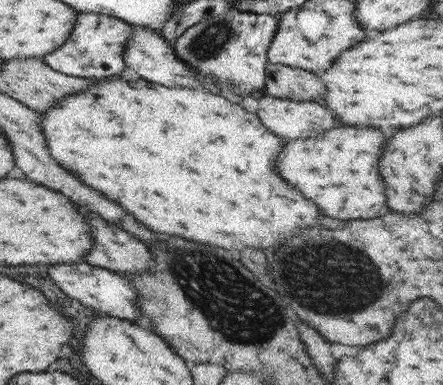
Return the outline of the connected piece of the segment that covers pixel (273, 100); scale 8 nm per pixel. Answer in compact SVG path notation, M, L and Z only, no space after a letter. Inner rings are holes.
M266 94L260 97L255 114L268 130L286 140L292 140L316 137L346 125L324 108L326 106L316 101L296 101Z

